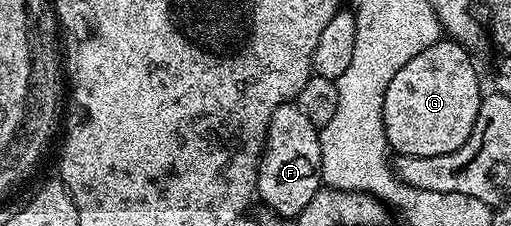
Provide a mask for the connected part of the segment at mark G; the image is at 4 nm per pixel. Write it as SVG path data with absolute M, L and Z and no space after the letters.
M451 40L435 42L402 64L384 97L384 131L389 147L406 157L440 156L466 144L482 97L473 55Z

